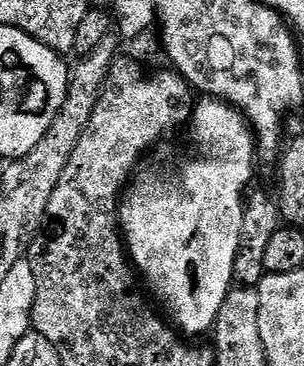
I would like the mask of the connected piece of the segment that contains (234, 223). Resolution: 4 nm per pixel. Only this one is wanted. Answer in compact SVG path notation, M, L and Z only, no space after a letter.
M206 96L195 105L189 123L190 138L199 158L190 158L179 165L175 174L165 174L151 168L135 173L120 202L120 223L132 246L145 285L158 293L157 301L172 315L172 322L183 335L206 334L215 329L215 322L225 298L231 292L234 265L238 262L238 246L242 241L242 215L244 194L242 189L254 174L254 158L242 154L242 138L226 131L227 103L221 98Z

